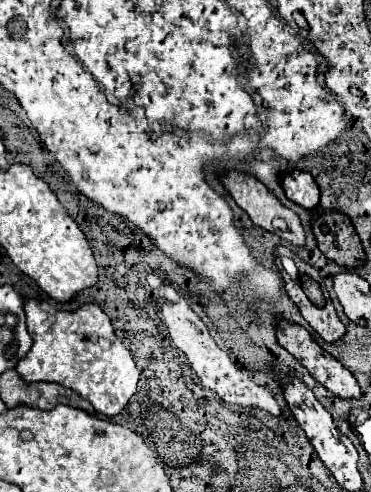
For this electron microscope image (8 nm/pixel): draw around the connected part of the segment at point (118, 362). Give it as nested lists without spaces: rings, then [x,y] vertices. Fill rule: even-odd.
[[[24,298],[28,332],[34,340],[30,352],[18,362],[16,372],[28,382],[56,382],[92,402],[94,410],[104,416],[116,416],[136,392],[138,368],[124,344],[116,338],[110,318],[98,304],[82,304],[68,312],[46,300]]]

